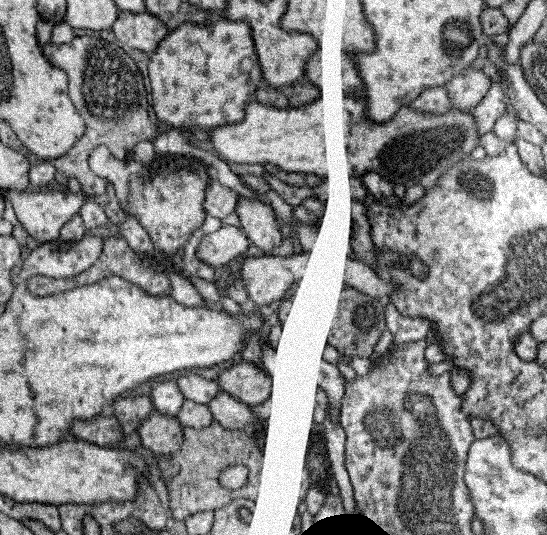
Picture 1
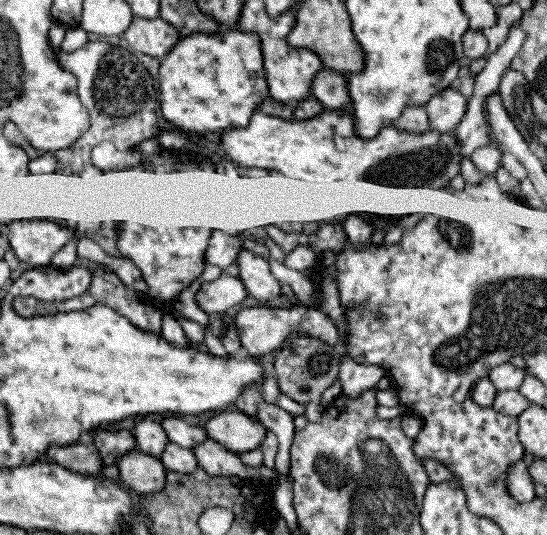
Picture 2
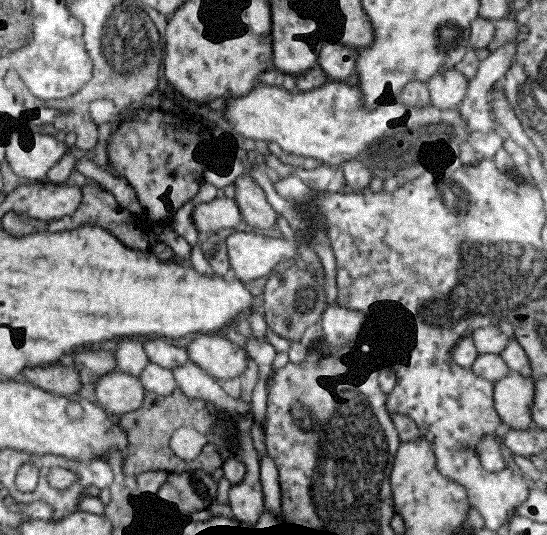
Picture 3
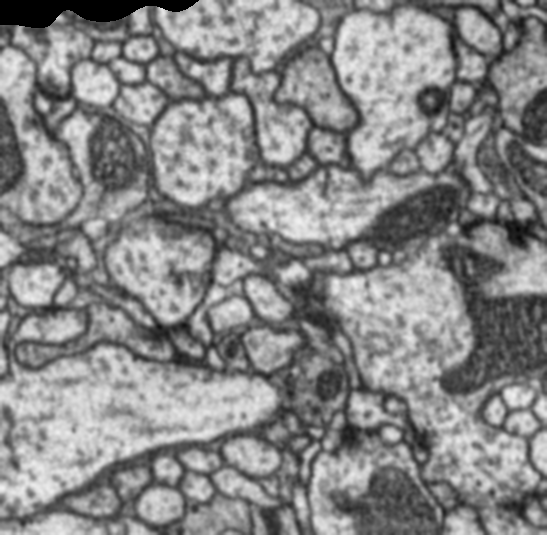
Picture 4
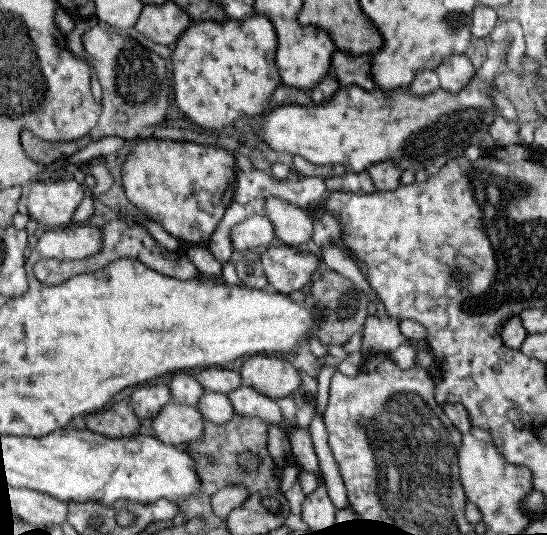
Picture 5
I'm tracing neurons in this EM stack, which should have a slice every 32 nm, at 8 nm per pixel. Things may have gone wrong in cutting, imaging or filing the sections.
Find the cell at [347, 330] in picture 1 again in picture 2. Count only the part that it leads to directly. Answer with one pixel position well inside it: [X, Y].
[306, 368]

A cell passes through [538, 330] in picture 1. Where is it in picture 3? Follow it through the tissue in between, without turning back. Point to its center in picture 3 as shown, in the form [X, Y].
[488, 340]

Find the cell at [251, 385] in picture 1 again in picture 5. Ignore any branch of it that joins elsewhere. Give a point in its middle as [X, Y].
[276, 378]

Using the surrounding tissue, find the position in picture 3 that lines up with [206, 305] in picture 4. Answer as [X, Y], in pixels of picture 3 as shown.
[196, 201]

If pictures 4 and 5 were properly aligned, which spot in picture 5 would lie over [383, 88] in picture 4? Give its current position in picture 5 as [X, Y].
[405, 10]

